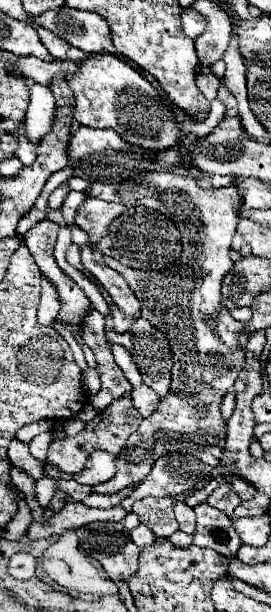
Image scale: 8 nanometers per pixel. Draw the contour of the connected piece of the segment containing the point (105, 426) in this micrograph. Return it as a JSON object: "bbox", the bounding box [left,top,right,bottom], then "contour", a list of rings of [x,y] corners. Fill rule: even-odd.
{"bbox":[47,396,143,474],"contour":[[[131,396],[117,398],[111,406],[107,406],[103,412],[99,412],[95,416],[95,420],[87,422],[85,428],[83,428],[83,432],[79,432],[77,436],[73,436],[73,438],[65,436],[61,440],[53,440],[49,444],[49,450],[47,450],[47,464],[59,468],[61,472],[77,474],[77,472],[81,472],[85,468],[87,456],[93,450],[107,450],[113,456],[117,456],[119,450],[125,446],[129,434],[133,434],[133,432],[139,430],[141,420],[143,420],[143,416],[137,412],[137,408],[133,408],[133,398]]]}

